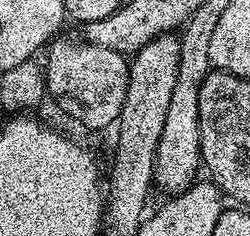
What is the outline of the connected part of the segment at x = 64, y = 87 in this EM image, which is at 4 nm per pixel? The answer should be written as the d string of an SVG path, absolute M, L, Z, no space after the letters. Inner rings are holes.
M59 35L46 46L47 62L42 62L43 79L47 82L47 97L55 100L55 105L67 117L72 117L79 125L87 129L107 129L116 124L121 115L121 107L125 103L127 90L127 71L129 61L117 51L109 51L109 47L90 45L82 39L74 41L71 37Z

